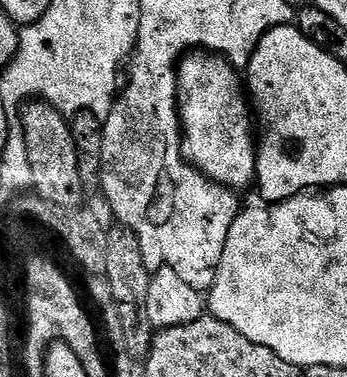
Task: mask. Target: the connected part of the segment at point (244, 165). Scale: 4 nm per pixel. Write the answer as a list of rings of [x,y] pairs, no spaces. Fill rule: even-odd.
[[[192,50],[180,59],[175,81],[179,87],[184,157],[226,188],[240,190],[252,187],[255,184],[257,132],[253,127],[253,108],[240,69],[220,53]]]

